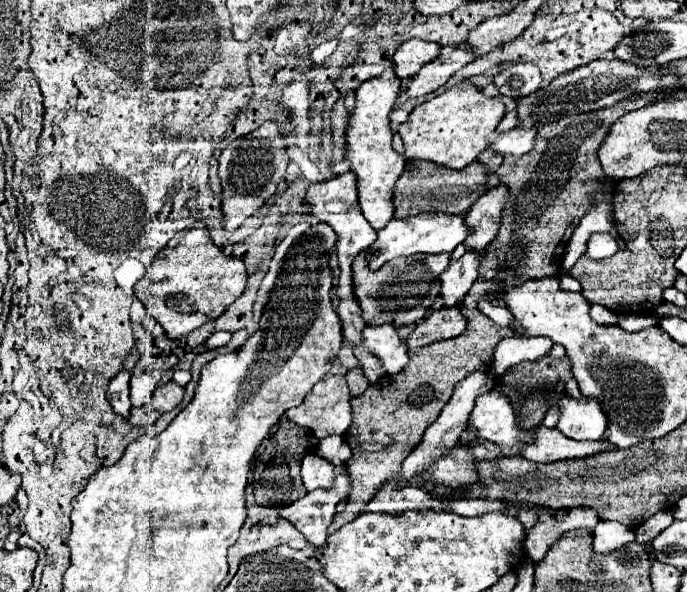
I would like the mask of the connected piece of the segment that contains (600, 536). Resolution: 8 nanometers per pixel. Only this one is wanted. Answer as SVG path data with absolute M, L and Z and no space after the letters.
M600 520L600 524L594 530L594 550L596 552L611 552L634 539L635 534L632 528L618 524L618 522Z

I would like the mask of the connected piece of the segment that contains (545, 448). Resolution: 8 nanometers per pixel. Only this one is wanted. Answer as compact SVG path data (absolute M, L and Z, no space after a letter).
M540 426L536 430L536 442L528 444L520 454L532 462L556 462L556 460L570 460L570 458L586 458L596 456L606 450L614 450L614 446L606 440L598 442L574 442L566 438L556 428Z

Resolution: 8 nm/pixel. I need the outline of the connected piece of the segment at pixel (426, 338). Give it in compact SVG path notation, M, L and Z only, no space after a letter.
M442 308L426 316L426 320L418 322L414 332L408 336L408 348L416 350L428 346L432 342L456 338L466 330L466 318L462 316L460 308Z

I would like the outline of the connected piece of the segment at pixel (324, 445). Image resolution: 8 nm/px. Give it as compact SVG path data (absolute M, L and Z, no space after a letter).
M326 436L318 440L316 452L332 464L346 464L346 460L350 460L352 456L350 446L346 444L344 436Z

